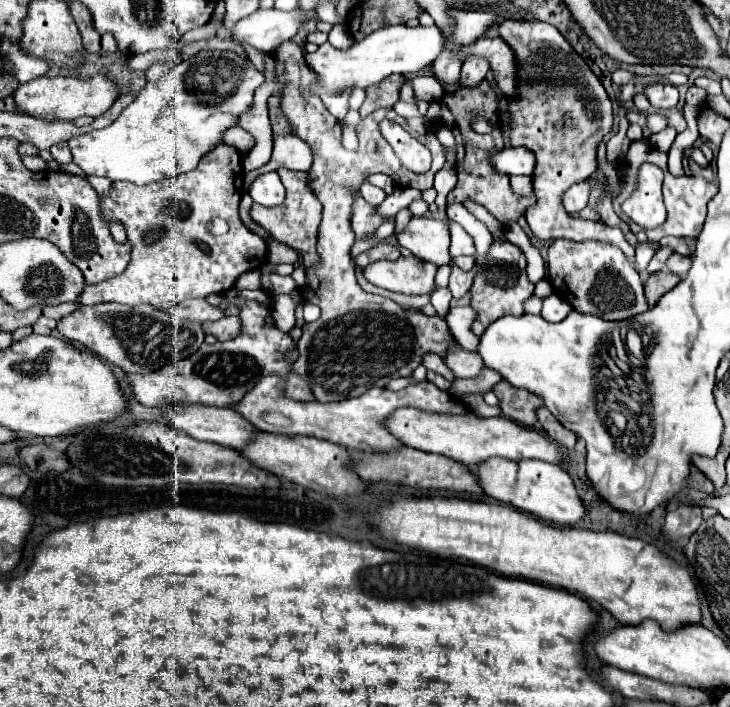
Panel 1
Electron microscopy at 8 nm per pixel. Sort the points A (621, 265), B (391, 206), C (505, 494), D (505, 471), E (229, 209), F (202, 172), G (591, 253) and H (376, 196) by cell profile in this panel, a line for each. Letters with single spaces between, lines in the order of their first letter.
A G
B
C D
E F
H

